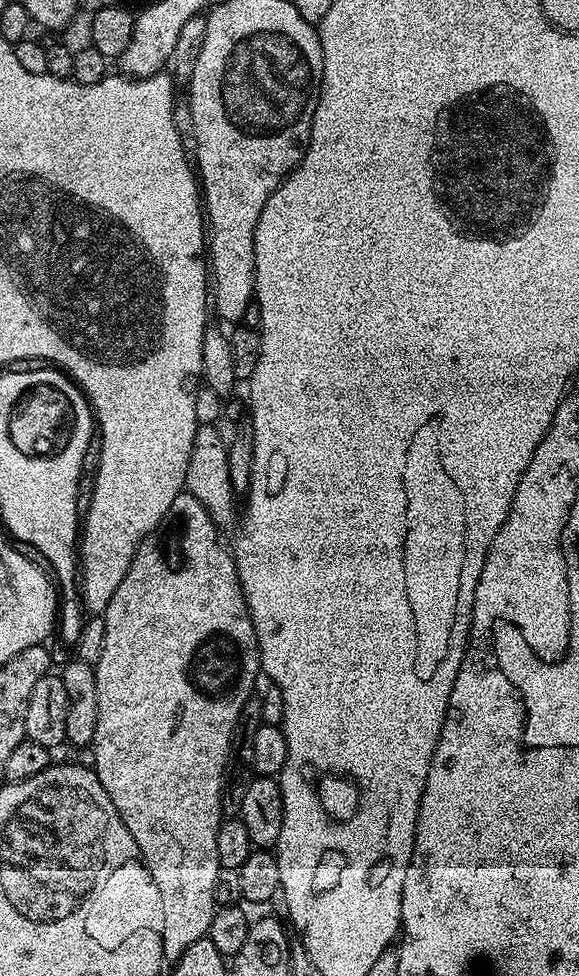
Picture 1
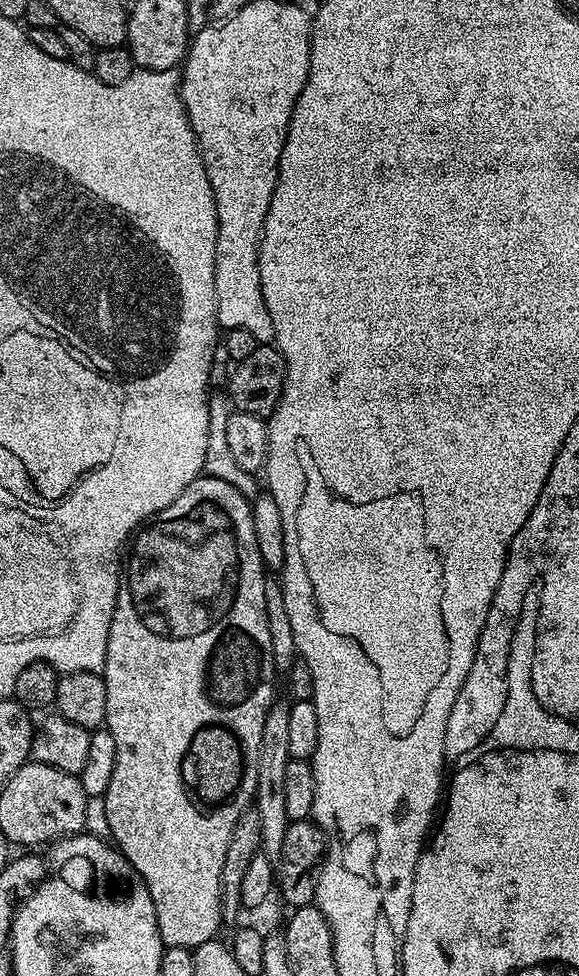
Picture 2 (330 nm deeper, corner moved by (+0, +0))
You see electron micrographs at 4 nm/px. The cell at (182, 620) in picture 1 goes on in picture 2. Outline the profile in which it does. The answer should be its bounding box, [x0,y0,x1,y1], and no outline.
[102,474,278,950]

